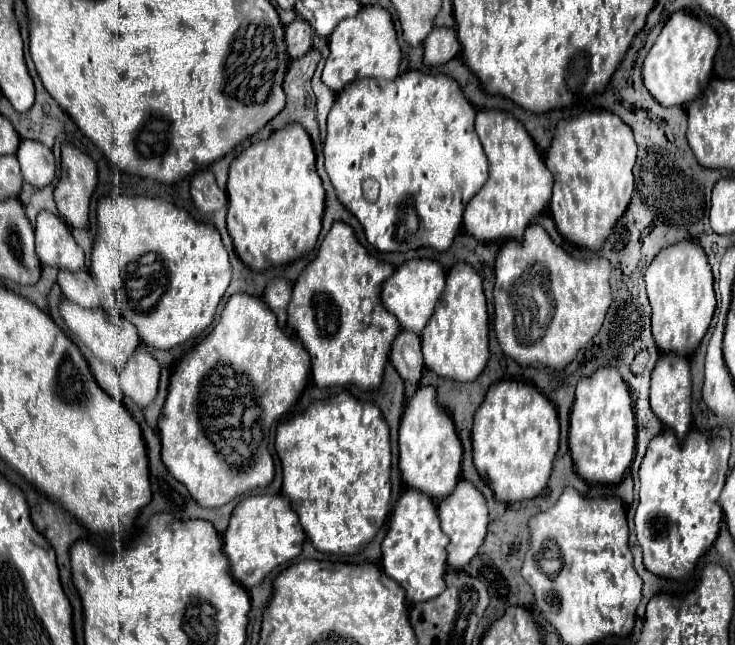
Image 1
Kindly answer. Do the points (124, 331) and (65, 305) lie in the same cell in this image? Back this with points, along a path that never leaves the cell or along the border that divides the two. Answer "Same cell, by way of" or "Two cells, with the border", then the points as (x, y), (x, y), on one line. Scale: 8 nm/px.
Same cell, by way of (122, 336), (107, 335)

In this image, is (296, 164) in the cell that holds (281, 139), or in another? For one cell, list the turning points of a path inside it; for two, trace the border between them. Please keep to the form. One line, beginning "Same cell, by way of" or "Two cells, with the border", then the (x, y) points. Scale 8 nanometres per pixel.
Same cell, by way of (296, 150)

